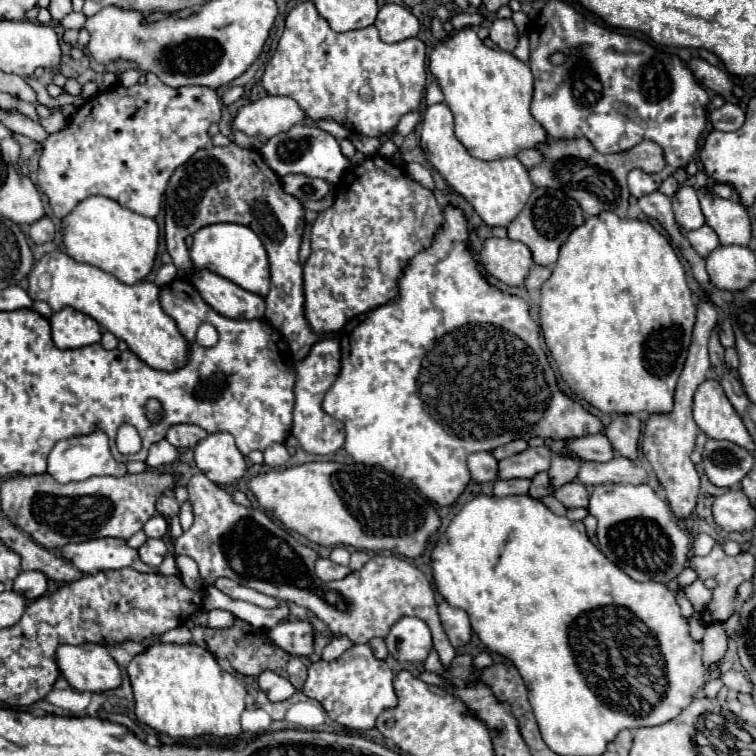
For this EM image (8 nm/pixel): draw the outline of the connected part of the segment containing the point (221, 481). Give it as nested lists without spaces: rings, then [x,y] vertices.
[[[209,433],[193,453],[199,471],[217,485],[233,485],[247,473],[247,459],[229,433]]]

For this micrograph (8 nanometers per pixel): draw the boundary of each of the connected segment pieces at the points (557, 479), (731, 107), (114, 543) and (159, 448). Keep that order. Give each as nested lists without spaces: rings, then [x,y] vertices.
[[[553,455],[551,459],[551,467],[549,467],[549,479],[551,479],[551,487],[553,489],[559,489],[563,487],[565,483],[571,483],[573,479],[577,479],[577,473],[579,473],[579,467],[581,467],[581,461],[579,459],[573,459],[569,455]]]
[[[727,101],[723,107],[713,109],[709,113],[709,119],[711,119],[713,129],[717,131],[737,131],[745,121],[745,113],[737,103]]]
[[[93,539],[85,543],[69,543],[61,549],[63,557],[83,573],[97,573],[101,569],[133,567],[137,571],[153,571],[141,563],[135,549],[127,547],[123,539]]]
[[[159,441],[155,443],[151,449],[149,449],[149,457],[147,457],[147,465],[149,467],[161,467],[161,465],[167,465],[167,463],[173,463],[177,457],[177,449],[169,443],[169,441]]]

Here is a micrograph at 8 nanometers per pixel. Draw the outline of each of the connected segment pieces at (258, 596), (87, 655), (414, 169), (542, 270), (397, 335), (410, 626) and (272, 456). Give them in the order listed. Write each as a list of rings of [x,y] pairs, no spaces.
[[[219,579],[219,581],[215,581],[215,587],[219,589],[219,591],[223,591],[225,595],[229,595],[231,599],[241,599],[241,601],[247,601],[247,603],[253,603],[253,605],[257,605],[257,607],[277,607],[277,599],[273,599],[273,597],[267,597],[267,595],[263,595],[263,593],[259,593],[259,591],[255,591],[255,589],[249,589],[249,587],[243,587],[243,585],[239,585],[237,581],[231,581],[231,579]]]
[[[61,645],[57,649],[57,663],[61,675],[77,691],[103,693],[123,683],[121,669],[105,645]]]
[[[407,163],[407,165],[405,165],[405,171],[407,171],[407,175],[409,175],[411,179],[415,179],[417,183],[421,183],[423,187],[427,187],[427,189],[431,189],[431,191],[435,189],[431,171],[429,171],[425,165],[421,165],[421,163]]]
[[[535,265],[533,267],[533,271],[529,273],[529,277],[527,277],[527,281],[525,281],[525,287],[527,287],[527,291],[531,291],[531,289],[539,289],[547,279],[549,279],[549,275],[551,275],[551,267],[543,267],[543,265]]]
[[[447,205],[443,209],[443,225],[435,231],[433,243],[419,251],[415,257],[409,259],[405,271],[399,277],[397,287],[399,287],[399,299],[389,301],[373,311],[361,313],[353,317],[341,331],[339,331],[339,343],[341,343],[341,371],[337,375],[337,381],[331,385],[331,389],[325,393],[323,399],[323,411],[329,413],[331,417],[343,421],[345,425],[345,451],[353,457],[353,461],[363,463],[363,465],[381,465],[387,471],[395,473],[397,477],[413,481],[423,495],[427,495],[431,501],[437,505],[451,505],[457,501],[457,497],[465,491],[469,483],[469,471],[465,467],[465,457],[475,451],[493,451],[499,445],[505,445],[513,439],[529,439],[529,437],[551,437],[551,439],[577,439],[585,435],[597,435],[605,431],[605,425],[601,423],[599,417],[591,415],[585,411],[579,403],[569,399],[561,389],[557,387],[555,373],[547,361],[545,351],[541,349],[539,341],[539,325],[529,315],[529,305],[525,299],[517,295],[509,295],[491,287],[487,279],[479,273],[477,263],[473,255],[469,253],[469,227],[467,227],[467,217],[463,209]]]
[[[417,617],[399,619],[387,635],[389,655],[397,661],[419,661],[423,663],[433,649],[429,627]]]
[[[273,443],[273,445],[269,445],[265,449],[265,463],[269,467],[273,467],[273,469],[281,467],[287,461],[289,461],[289,451],[287,451],[287,447],[283,443]]]

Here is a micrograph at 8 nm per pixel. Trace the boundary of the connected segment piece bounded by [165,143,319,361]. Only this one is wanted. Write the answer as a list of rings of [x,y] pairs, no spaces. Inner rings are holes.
[[[235,143],[227,147],[199,149],[185,165],[175,169],[165,191],[165,237],[167,251],[177,269],[191,271],[191,259],[185,237],[213,223],[239,223],[255,231],[269,253],[271,291],[265,297],[265,319],[285,337],[293,359],[301,359],[305,351],[319,339],[303,317],[303,269],[299,263],[299,245],[305,227],[305,207],[301,201],[283,191],[281,179],[263,163],[259,151],[243,149]],[[221,199],[227,199],[223,207]]]

